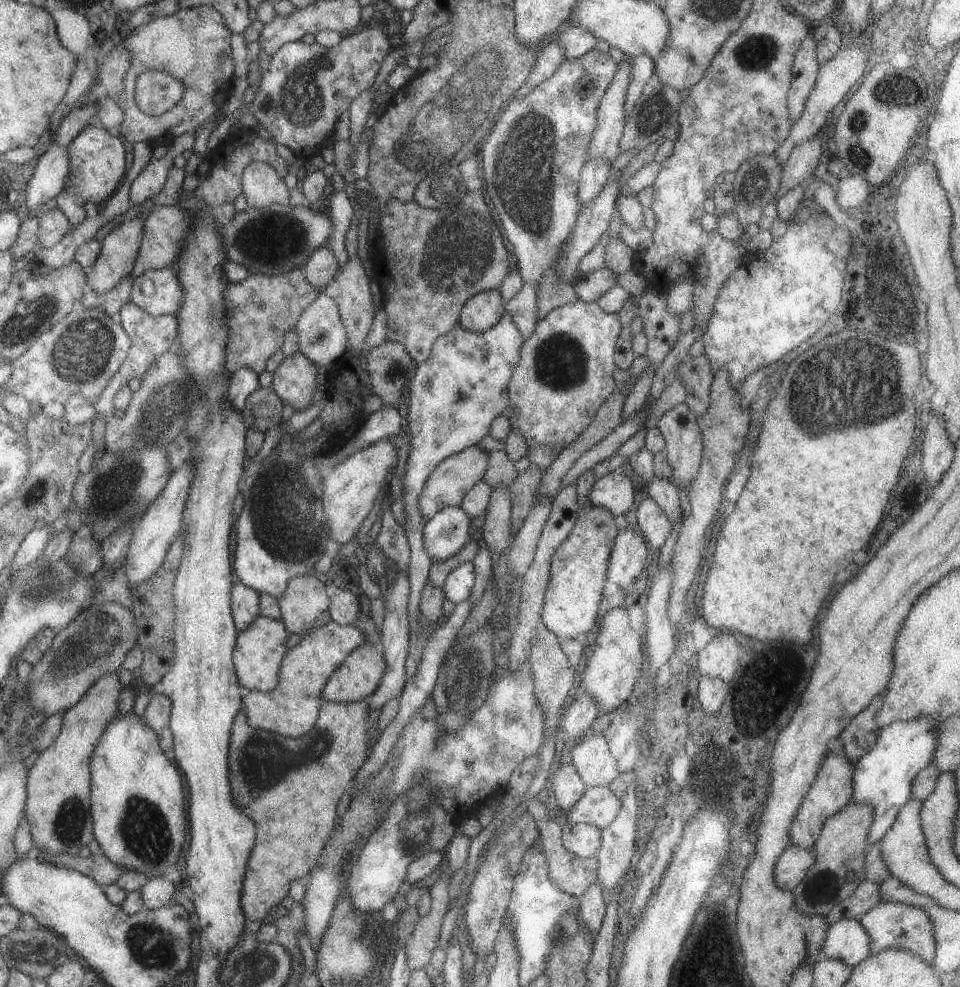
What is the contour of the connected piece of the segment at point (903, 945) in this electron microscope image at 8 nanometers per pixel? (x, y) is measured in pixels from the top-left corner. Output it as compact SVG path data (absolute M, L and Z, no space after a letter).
M879 902L869 914L861 916L861 928L865 930L867 938L869 938L869 956L875 956L887 948L899 948L901 952L909 950L913 956L923 958L923 962L931 964L931 956L933 956L933 936L931 936L931 924L927 920L927 916L913 906L903 906L903 904L885 904Z

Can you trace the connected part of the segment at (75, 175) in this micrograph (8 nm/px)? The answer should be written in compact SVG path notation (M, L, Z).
M85 124L81 132L65 148L65 156L67 156L67 180L61 192L55 196L55 200L57 200L57 210L65 216L65 220L71 226L75 226L87 216L85 214L87 202L99 208L123 184L123 178L127 176L125 172L127 154L125 154L125 146L121 144L115 132L93 126L93 124Z

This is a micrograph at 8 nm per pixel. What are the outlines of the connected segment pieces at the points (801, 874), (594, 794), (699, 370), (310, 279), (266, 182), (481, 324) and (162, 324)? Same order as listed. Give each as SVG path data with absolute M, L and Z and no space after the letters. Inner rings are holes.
M789 846L779 854L779 858L773 864L773 878L779 890L793 892L793 888L805 878L805 872L813 864L811 850L801 850L795 846Z
M587 788L571 808L567 822L589 824L599 830L607 828L621 810L621 800L609 788Z
M691 354L683 356L675 366L675 380L681 382L685 390L685 406L699 420L707 416L711 404L711 368L707 368L705 358L693 358Z
M321 246L321 248L317 248L317 250L313 250L311 254L309 254L309 258L303 262L303 266L301 266L301 270L303 270L303 280L307 282L307 284L311 284L313 288L323 288L323 286L327 286L331 280L333 280L333 276L335 276L335 272L337 272L337 262L335 262L335 256L333 256L333 252L329 250L329 248L325 248L325 246Z
M251 162L251 166L243 170L241 190L243 190L241 196L247 208L253 208L253 210L263 210L273 204L275 206L289 204L289 190L267 164Z
M497 290L479 292L463 304L459 312L459 326L471 332L485 332L501 318L503 310L505 304Z
M123 304L123 308L119 310L117 314L117 322L121 324L125 336L129 338L131 346L129 346L129 352L125 356L125 360L121 362L119 370L111 376L107 388L103 390L103 394L99 396L97 404L95 404L95 412L97 414L103 414L105 418L111 418L115 416L113 408L111 408L111 398L117 390L121 390L123 386L129 386L131 380L143 380L145 374L149 374L149 366L165 352L169 352L169 348L173 346L173 340L175 340L175 332L177 332L177 322L175 322L175 314L165 314L165 316L149 316L145 314L143 310L139 310L137 306L133 304Z

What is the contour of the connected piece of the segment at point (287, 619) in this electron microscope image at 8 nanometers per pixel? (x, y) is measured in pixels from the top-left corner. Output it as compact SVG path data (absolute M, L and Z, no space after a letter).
M309 574L309 576L299 576L299 578L293 578L291 582L287 582L287 588L279 600L273 600L271 596L261 594L259 596L259 616L275 620L275 622L281 620L281 624L289 636L295 634L295 636L305 638L313 630L319 616L323 612L327 612L327 604L329 604L329 598L325 594L325 584L321 584L317 580L317 576Z

